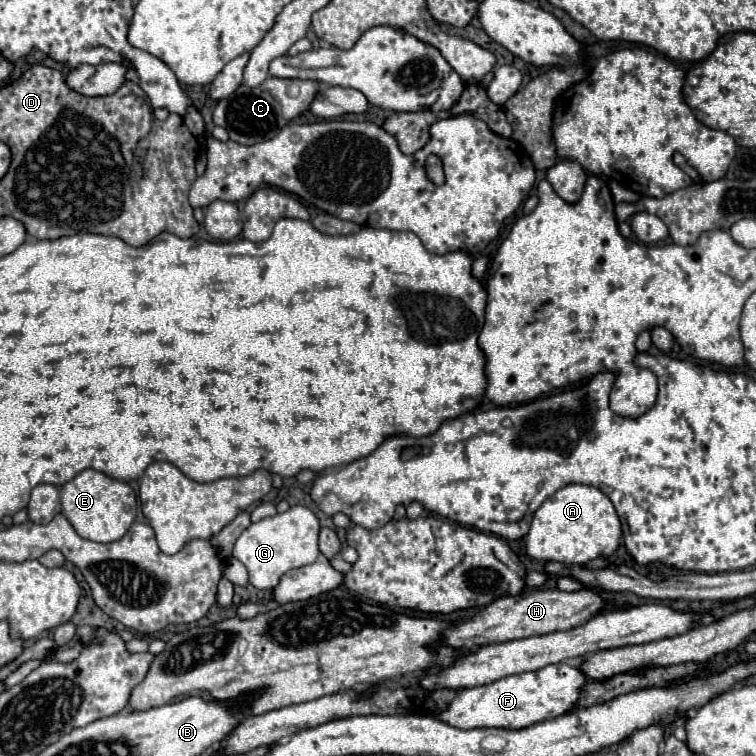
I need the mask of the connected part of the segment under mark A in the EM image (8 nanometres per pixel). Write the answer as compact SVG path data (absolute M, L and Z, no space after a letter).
M569 484L549 496L533 514L527 534L527 554L535 560L585 564L595 558L611 558L621 542L621 522L611 500L595 486Z

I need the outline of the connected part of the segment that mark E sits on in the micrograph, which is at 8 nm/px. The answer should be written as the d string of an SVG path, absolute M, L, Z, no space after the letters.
M83 470L73 480L61 486L63 516L71 522L81 538L93 542L115 542L135 521L137 501L133 488L127 482L113 480L97 470Z

